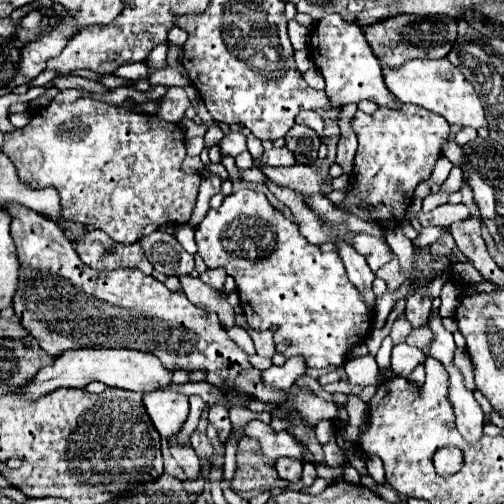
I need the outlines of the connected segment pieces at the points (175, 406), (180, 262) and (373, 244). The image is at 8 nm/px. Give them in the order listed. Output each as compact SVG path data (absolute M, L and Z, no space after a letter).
M164 389L144 395L144 407L162 437L170 437L180 431L188 417L188 399L188 395L176 389Z
M154 231L148 237L140 239L140 245L154 265L156 271L164 275L188 275L194 269L194 257L184 251L174 235L164 231Z
M356 235L356 237L352 237L352 245L354 245L354 249L358 249L360 255L366 257L368 267L374 273L382 267L382 263L390 261L390 247L384 245L382 239L378 239L378 237L372 237L372 235Z

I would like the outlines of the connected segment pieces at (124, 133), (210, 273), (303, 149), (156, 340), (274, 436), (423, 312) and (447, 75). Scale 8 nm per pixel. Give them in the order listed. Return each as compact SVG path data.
M80 97L74 103L50 103L40 109L36 117L22 129L6 133L6 143L2 149L12 163L20 179L28 185L44 187L52 185L60 193L64 217L82 223L86 227L96 227L106 231L118 243L132 243L142 237L142 229L150 223L166 225L188 223L202 177L198 173L184 173L182 161L186 159L184 131L176 123L164 121L160 115L134 113L124 107L92 101Z
M220 267L220 269L208 269L206 273L200 275L200 279L202 279L204 283L208 283L208 285L212 285L212 287L216 287L216 289L222 291L224 279L226 279L226 271L224 271L222 267Z
M294 125L288 133L286 133L286 147L294 153L296 161L304 161L304 163L314 163L318 159L318 147L320 147L320 137L304 127L304 125Z
M12 205L6 211L12 217L12 239L22 265L14 311L24 329L46 353L58 357L68 349L82 347L150 349L168 369L204 369L208 373L206 381L222 391L240 389L262 403L280 405L282 411L296 415L296 419L310 427L316 427L324 419L340 419L336 403L320 399L304 385L294 385L296 393L266 385L260 371L250 365L248 353L228 337L218 315L192 305L184 291L170 291L140 269L96 271L82 263L54 221L30 209L20 209L20 205Z
M250 421L244 427L244 437L256 439L268 461L276 461L280 457L304 459L304 445L294 435L288 431L272 431L272 427L262 421Z
M424 287L416 289L416 293L414 293L414 295L408 299L408 303L406 303L404 315L406 315L406 319L410 321L412 327L426 325L428 313L430 313L430 309L432 309L432 301L430 301L428 297L424 297L422 293L424 293Z
M416 59L416 61L408 61L406 65L402 65L396 71L384 69L384 81L388 85L388 89L394 93L394 97L398 97L402 103L416 103L428 111L434 111L438 115L442 115L450 125L462 125L462 127L488 127L486 121L486 113L484 113L484 105L480 101L480 97L476 95L472 83L458 71L458 67L450 65L446 59Z

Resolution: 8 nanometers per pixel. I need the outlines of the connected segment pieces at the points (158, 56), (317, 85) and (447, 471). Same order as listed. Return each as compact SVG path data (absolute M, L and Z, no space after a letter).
M160 43L154 51L150 51L150 57L144 61L148 67L154 67L154 69L162 69L166 67L166 51L168 51L168 43Z
M311 68L303 73L303 77L310 87L318 90L325 89L325 81L321 73L316 68Z
M442 447L434 453L434 467L440 477L450 477L452 473L458 473L462 463L462 451L456 447Z

